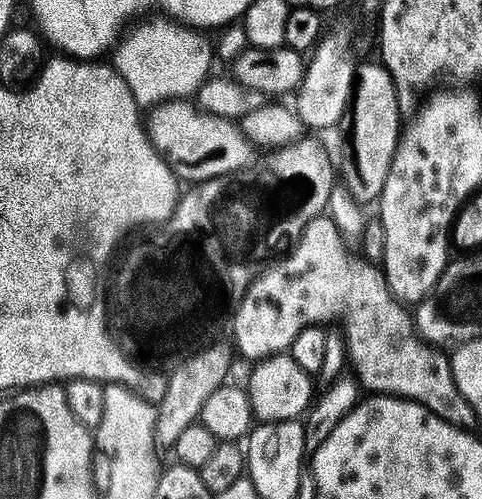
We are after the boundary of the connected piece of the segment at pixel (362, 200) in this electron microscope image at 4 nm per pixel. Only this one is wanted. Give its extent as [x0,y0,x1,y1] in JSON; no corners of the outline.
[342,64,401,204]

